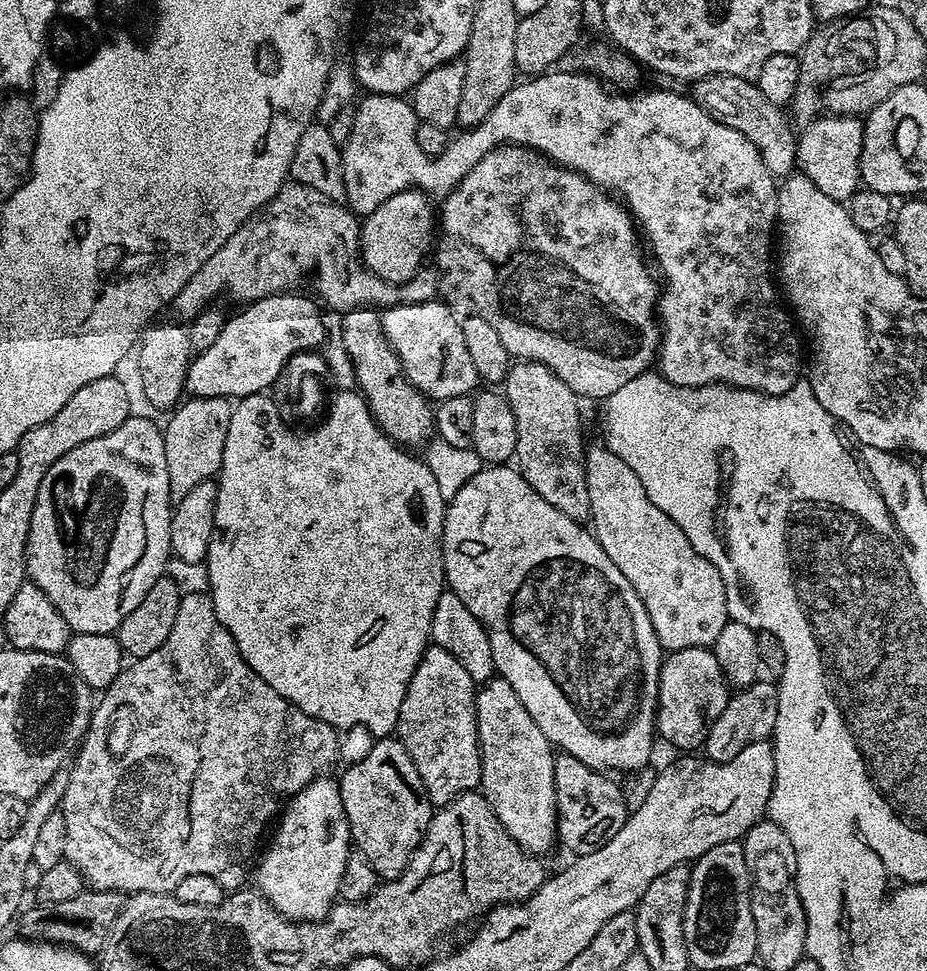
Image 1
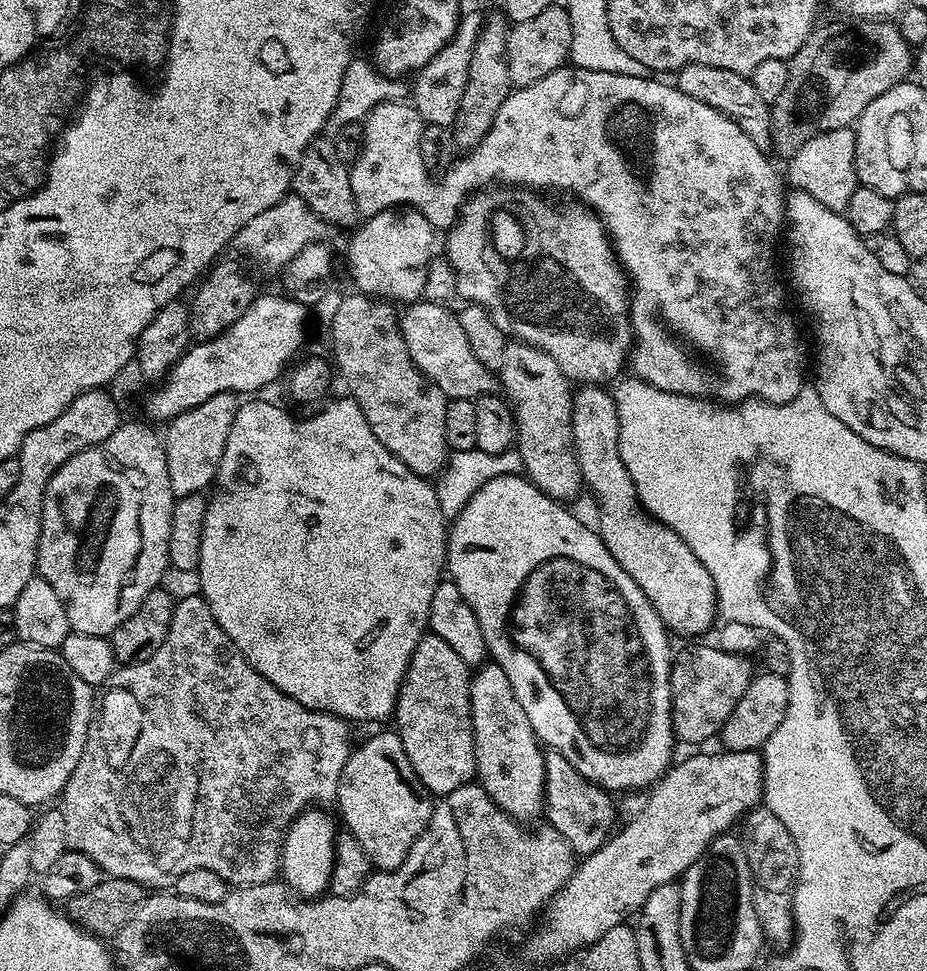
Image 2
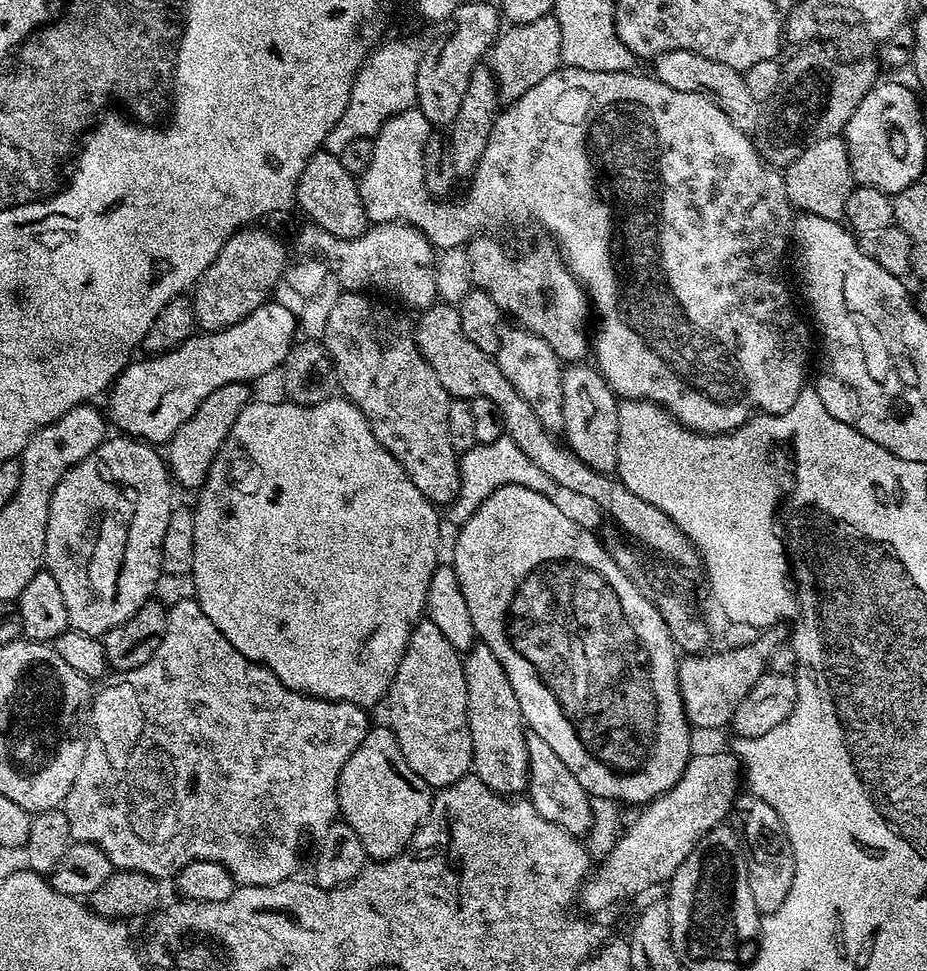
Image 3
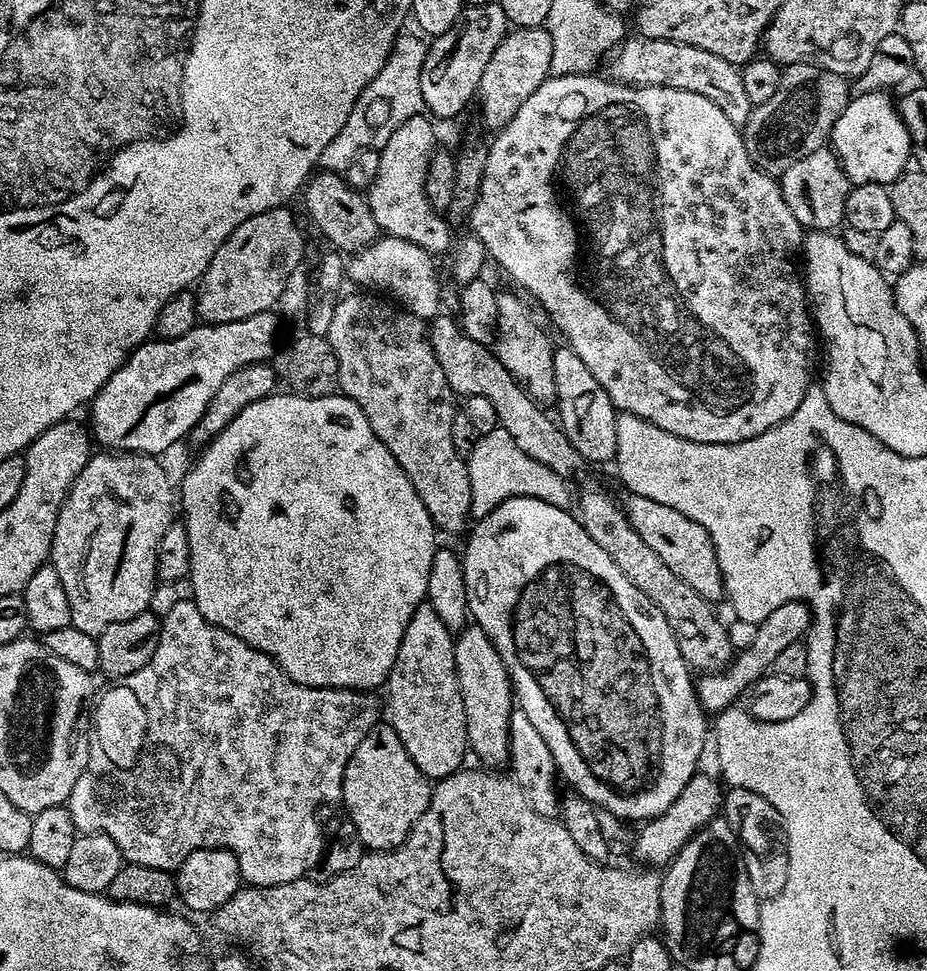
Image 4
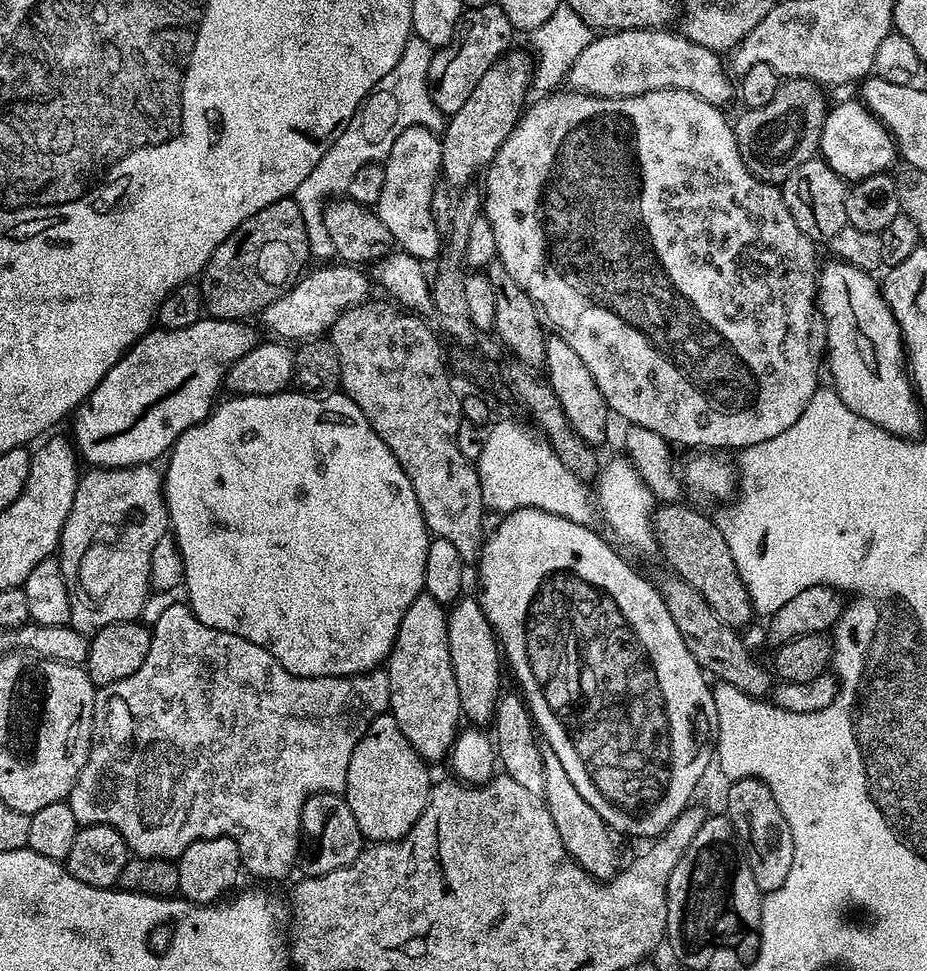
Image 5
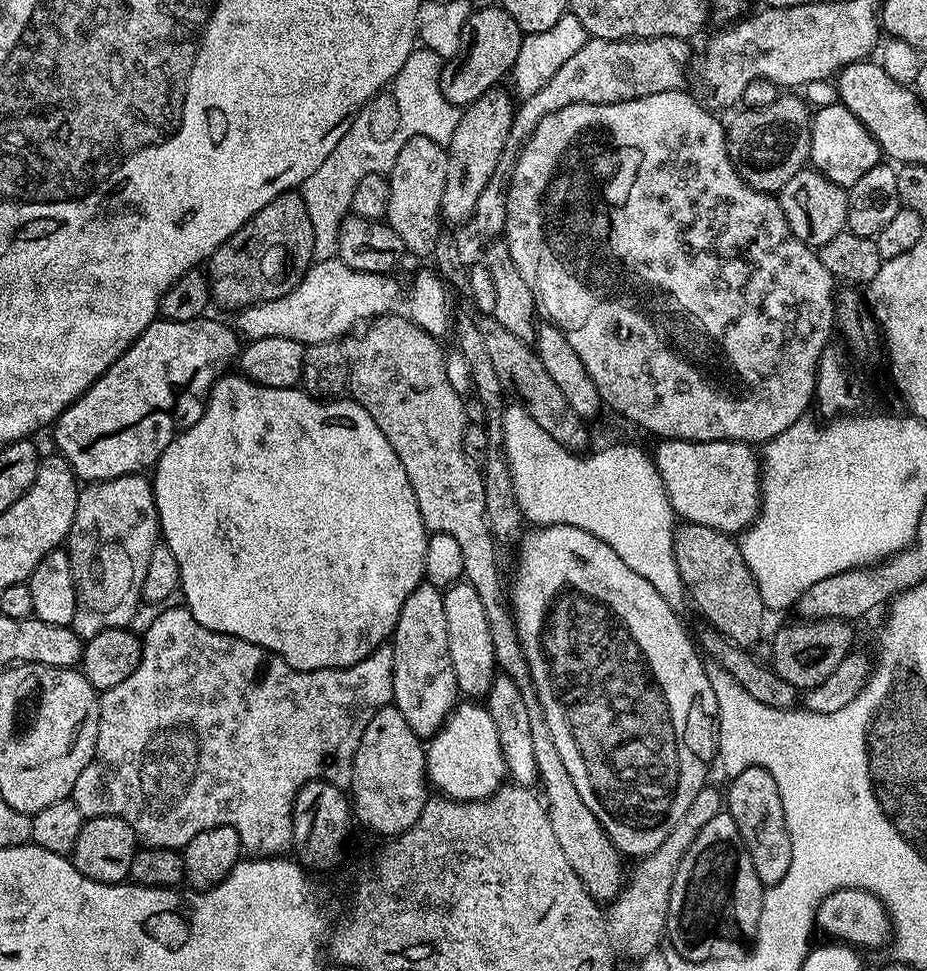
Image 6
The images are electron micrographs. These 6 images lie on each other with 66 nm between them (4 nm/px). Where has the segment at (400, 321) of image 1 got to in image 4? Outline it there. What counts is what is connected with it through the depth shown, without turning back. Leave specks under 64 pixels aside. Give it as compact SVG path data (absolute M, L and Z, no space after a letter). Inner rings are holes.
M445 314L436 316L428 328L428 340L432 344L434 354L438 358L438 366L442 366L442 374L446 374L446 382L450 382L453 393L457 397L467 398L481 396L490 398L498 410L498 422L500 427L518 442L518 448L530 454L544 466L550 466L556 474L565 478L579 477L585 471L586 462L578 450L566 438L564 429L559 427L555 419L547 416L545 409L535 400L528 397L522 385L517 382L498 362L495 351L489 345L474 342L474 338L467 336L460 329L459 323ZM625 491L622 499L622 511L628 517L630 526L638 530L638 535L642 537L642 542L686 582L702 598L709 602L723 601L726 593L724 590L724 579L722 570L718 566L718 554L710 534L694 518L686 518L686 514L681 514L679 510L674 510L674 506L662 506L662 502L654 502L654 498L646 498L638 492Z

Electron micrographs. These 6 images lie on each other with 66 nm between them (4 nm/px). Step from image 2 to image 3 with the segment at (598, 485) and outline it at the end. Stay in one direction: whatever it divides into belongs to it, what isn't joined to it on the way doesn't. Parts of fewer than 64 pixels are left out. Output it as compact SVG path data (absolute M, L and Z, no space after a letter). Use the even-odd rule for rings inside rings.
M572 362L563 369L563 439L583 464L598 472L611 473L617 467L620 458L618 454L619 409L620 404L616 393L591 363Z

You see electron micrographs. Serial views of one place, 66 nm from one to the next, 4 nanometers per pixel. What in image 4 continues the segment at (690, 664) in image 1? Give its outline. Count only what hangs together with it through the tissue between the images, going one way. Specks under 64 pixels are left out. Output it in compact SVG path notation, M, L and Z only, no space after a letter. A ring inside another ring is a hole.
M802 600L786 602L782 606L778 606L778 610L771 612L765 620L759 621L758 635L749 648L739 649L733 655L732 663L723 668L721 672L709 672L701 675L695 681L696 697L700 705L704 707L705 712L720 714L731 709L728 707L740 695L743 697L757 680L761 680L762 677L773 671L778 654L782 654L782 650L786 650L786 646L794 646L807 637L811 626L812 609Z

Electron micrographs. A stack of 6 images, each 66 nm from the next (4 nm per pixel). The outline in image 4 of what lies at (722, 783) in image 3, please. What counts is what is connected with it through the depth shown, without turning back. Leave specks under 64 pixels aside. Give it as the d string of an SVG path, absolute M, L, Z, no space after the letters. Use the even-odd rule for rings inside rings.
M704 770L697 771L686 784L686 790L660 816L643 825L636 836L636 856L644 866L667 866L679 854L687 840L692 839L704 825L717 819L722 808L722 784L719 779L707 776Z

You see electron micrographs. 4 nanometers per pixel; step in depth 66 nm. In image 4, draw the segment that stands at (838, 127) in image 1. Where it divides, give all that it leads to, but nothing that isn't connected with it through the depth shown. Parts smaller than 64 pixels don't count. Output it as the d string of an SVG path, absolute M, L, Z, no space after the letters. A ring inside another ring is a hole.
M825 146L814 150L814 154L806 154L806 158L798 158L798 162L779 177L779 182L786 206L790 206L794 218L798 218L801 229L827 232L841 227L850 185L831 147Z

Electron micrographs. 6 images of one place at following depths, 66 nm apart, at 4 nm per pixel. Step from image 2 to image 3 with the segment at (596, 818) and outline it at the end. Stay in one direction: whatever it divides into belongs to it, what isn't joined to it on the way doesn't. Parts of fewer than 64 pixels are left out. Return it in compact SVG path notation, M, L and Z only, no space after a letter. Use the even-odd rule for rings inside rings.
M529 731L526 735L526 750L528 751L528 787L527 799L531 800L534 810L542 814L546 822L554 822L554 826L562 826L571 836L584 838L584 835L592 828L592 804L593 797L587 790L566 770L566 762L550 750L550 745L542 742L538 734Z

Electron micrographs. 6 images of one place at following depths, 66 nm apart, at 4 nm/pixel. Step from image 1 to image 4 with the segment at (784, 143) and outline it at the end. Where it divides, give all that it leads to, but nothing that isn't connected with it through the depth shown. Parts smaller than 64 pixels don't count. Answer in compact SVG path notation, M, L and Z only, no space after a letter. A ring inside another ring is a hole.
M643 38L625 39L607 61L607 75L621 84L637 84L642 86L666 86L678 90L690 90L694 94L702 94L702 98L710 98L737 126L743 126L750 118L753 105L746 98L746 90L742 86L742 74L735 64L726 62L726 58L718 58L718 54L710 54L710 50L698 50L698 46L686 46L682 42L669 40L646 40Z

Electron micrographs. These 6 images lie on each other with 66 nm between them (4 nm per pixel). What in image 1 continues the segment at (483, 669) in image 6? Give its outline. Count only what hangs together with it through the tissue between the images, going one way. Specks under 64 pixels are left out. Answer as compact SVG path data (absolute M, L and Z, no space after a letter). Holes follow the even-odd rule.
M495 675L492 679L487 680L485 684L479 685L476 694L476 729L478 730L478 738L480 739L480 761L482 762L482 774L480 775L479 791L486 798L486 802L490 806L490 810L494 810L494 814L498 818L498 822L502 822L502 826L506 826L506 834L510 834L510 838L514 842L518 842L518 846L522 846L522 850L526 850L528 855L537 858L547 857L547 852L552 847L557 847L558 833L556 830L556 791L554 790L554 766L556 765L556 756L550 741L546 738L546 734L542 734L542 730L538 730L538 722L534 722L534 718L530 718L530 714L526 714L526 706L522 706L522 698L518 698L518 694L514 694L514 686L510 686L510 682L506 682Z

